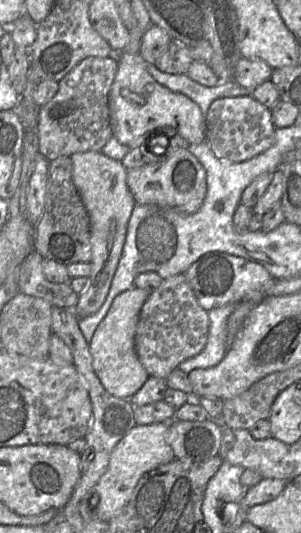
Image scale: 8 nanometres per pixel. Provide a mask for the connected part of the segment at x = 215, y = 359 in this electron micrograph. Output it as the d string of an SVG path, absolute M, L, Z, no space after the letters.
M230 303L207 311L209 330L206 345L199 354L181 362L180 370L187 374L193 369L211 368L221 362L227 351L227 320L237 304Z

